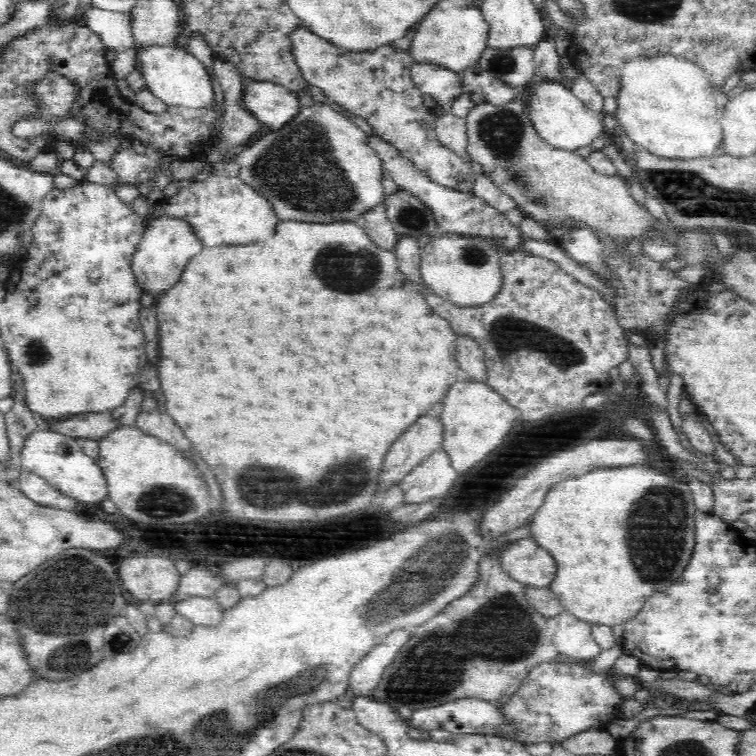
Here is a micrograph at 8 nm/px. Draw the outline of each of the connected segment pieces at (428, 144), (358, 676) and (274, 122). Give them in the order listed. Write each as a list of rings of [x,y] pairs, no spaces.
[[[306,27],[298,28],[292,36],[292,53],[298,63],[302,76],[310,86],[320,88],[327,98],[328,104],[334,102],[342,110],[348,110],[354,116],[364,118],[374,135],[388,141],[398,149],[398,152],[407,158],[422,171],[432,182],[446,188],[452,188],[457,192],[473,193],[474,180],[477,176],[472,170],[468,159],[458,153],[446,148],[435,133],[435,115],[433,109],[426,107],[423,103],[423,94],[414,86],[411,79],[411,66],[413,58],[407,51],[399,48],[392,48],[392,44],[382,46],[378,50],[362,53],[352,53],[338,50],[329,40],[310,32]]]
[[[396,634],[392,640],[386,640],[378,646],[374,646],[362,660],[355,664],[349,672],[348,685],[356,693],[356,696],[368,697],[368,692],[372,692],[376,684],[380,682],[380,674],[392,660],[396,658],[398,650],[408,642],[408,636]]]
[[[249,82],[243,86],[243,105],[265,127],[278,130],[300,111],[298,96],[282,86],[266,82]]]

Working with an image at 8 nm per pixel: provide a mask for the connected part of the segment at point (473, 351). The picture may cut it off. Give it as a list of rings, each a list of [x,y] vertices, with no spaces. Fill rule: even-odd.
[[[458,336],[456,339],[456,362],[462,370],[461,376],[474,382],[484,381],[486,367],[483,361],[482,349],[467,336]]]

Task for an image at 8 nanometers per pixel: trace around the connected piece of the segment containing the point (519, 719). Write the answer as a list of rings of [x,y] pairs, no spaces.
[[[556,660],[537,664],[516,692],[504,701],[506,715],[519,726],[509,738],[521,744],[540,741],[562,742],[572,734],[588,729],[606,730],[607,724],[621,717],[619,706],[624,700],[614,690],[612,683],[593,672],[585,670],[581,661],[560,663]]]

